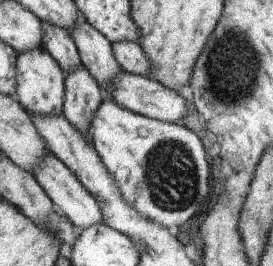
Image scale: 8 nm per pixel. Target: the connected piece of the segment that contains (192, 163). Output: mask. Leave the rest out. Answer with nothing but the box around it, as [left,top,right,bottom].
[90,97,209,231]

